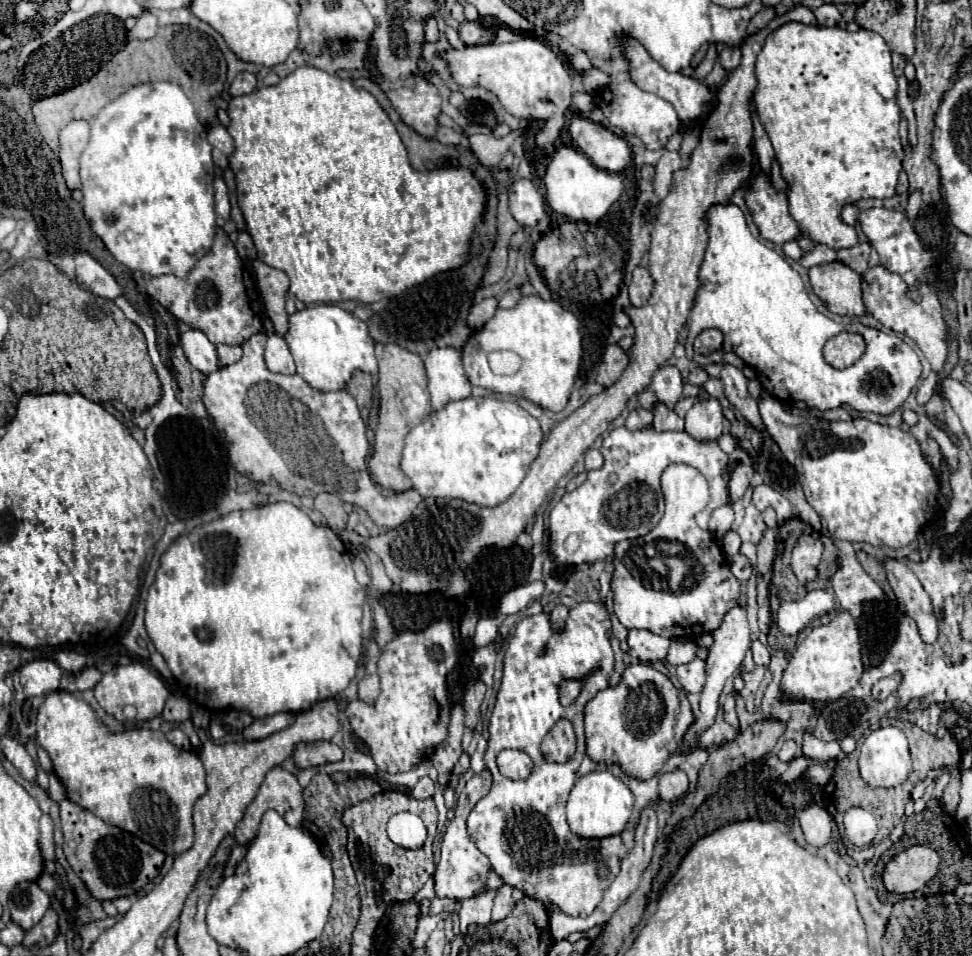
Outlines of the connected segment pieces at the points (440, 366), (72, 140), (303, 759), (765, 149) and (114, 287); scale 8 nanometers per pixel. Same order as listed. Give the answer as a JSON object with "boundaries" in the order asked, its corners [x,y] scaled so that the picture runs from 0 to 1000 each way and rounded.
{"boundaries":[[[[457,363],[442,367],[438,373],[440,388],[440,409],[444,413],[444,428],[461,424],[467,417],[479,417],[484,413],[484,399],[475,384],[473,367],[467,363]]],[[[72,127],[64,137],[62,137],[62,171],[64,171],[64,181],[68,187],[68,194],[72,200],[82,198],[82,183],[80,183],[80,168],[91,152],[93,145],[93,131],[91,127]]],[[[325,775],[325,777],[309,777],[302,786],[302,796],[309,804],[315,802],[329,802],[335,798],[344,798],[352,794],[352,783],[340,775]]],[[[774,112],[774,124],[776,124],[776,158],[778,158],[778,162],[780,162],[784,181],[792,183],[792,173],[794,173],[794,166],[796,166],[796,158],[794,158],[792,145],[790,145],[790,141],[788,141],[784,129],[780,127],[780,120],[776,118],[776,112]]],[[[78,265],[78,294],[84,302],[109,311],[109,313],[119,313],[126,309],[123,298],[119,292],[91,265]]]]}

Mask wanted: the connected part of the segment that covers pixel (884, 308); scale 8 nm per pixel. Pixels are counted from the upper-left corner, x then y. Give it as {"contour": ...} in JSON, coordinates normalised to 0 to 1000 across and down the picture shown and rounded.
{"contour":[[[907,277],[893,281],[887,288],[887,304],[889,304],[889,319],[891,323],[912,342],[916,342],[922,348],[934,350],[953,371],[953,376],[957,378],[959,390],[957,394],[951,396],[949,405],[957,405],[957,413],[959,413],[959,405],[963,403],[963,392],[965,388],[971,384],[973,373],[975,373],[975,361],[973,361],[973,338],[969,334],[969,321],[965,311],[959,306],[959,302],[949,296],[947,304],[949,304],[949,315],[940,317],[934,309],[932,309],[934,298],[928,294],[926,288],[912,283]]]}

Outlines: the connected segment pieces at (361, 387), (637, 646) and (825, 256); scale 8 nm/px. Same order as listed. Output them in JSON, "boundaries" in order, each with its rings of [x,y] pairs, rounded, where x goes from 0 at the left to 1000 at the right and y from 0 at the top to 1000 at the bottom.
{"boundaries":[[[[364,388],[362,396],[356,401],[356,409],[366,417],[370,428],[381,428],[383,422],[383,411],[381,407],[385,405],[385,394],[374,390],[374,388]]],[[[648,658],[646,660],[646,677],[648,685],[660,694],[673,694],[681,691],[687,683],[689,668],[683,668],[679,664],[671,664],[671,660],[663,658]]],[[[840,256],[833,265],[829,265],[825,271],[823,271],[823,277],[827,279],[837,279],[837,277],[848,277],[848,275],[854,275],[854,273],[860,273],[860,263],[850,258],[850,256]]]]}

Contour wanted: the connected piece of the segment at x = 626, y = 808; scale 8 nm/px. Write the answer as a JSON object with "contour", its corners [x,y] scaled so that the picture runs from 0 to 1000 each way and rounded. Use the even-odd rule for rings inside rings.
{"contour":[[[611,806],[595,815],[584,836],[584,863],[586,869],[601,878],[619,878],[642,869],[644,859],[650,850],[650,827],[626,806]]]}

